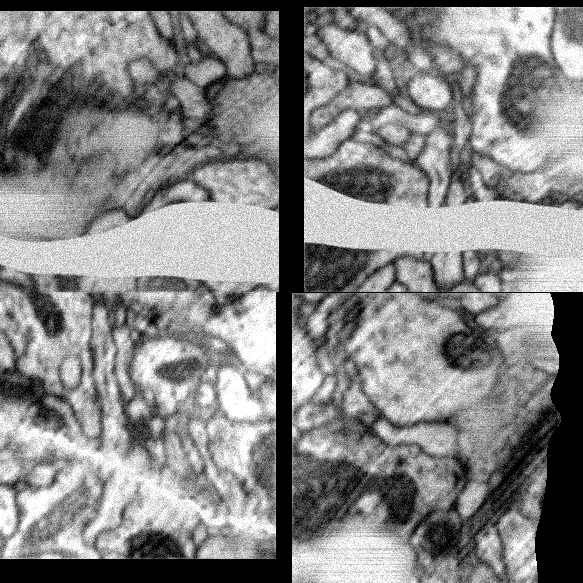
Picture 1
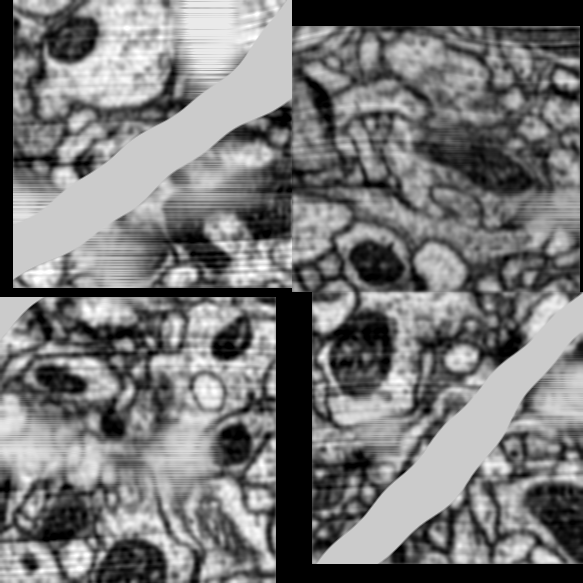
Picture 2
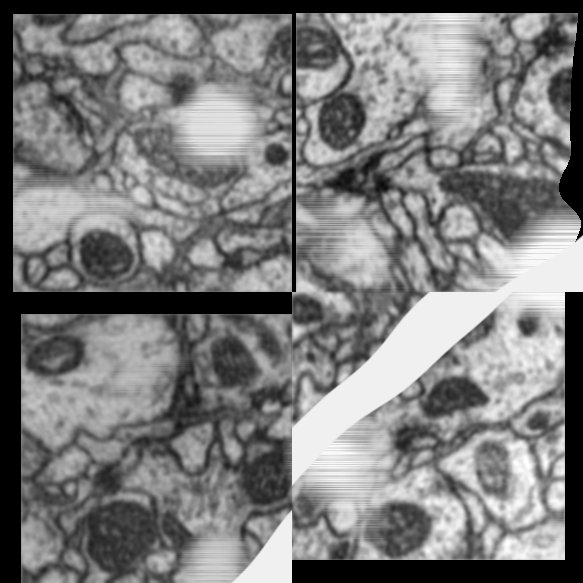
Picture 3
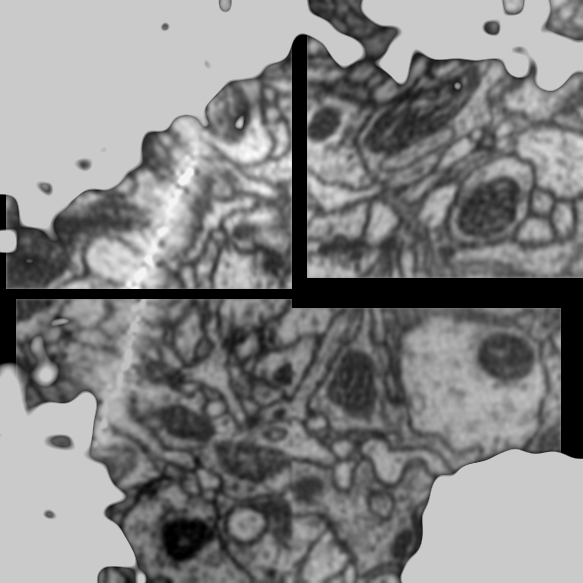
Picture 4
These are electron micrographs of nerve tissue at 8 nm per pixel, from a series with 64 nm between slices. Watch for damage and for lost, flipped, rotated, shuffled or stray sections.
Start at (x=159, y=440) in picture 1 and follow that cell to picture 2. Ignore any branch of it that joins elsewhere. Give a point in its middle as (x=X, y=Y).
(x=108, y=478)

